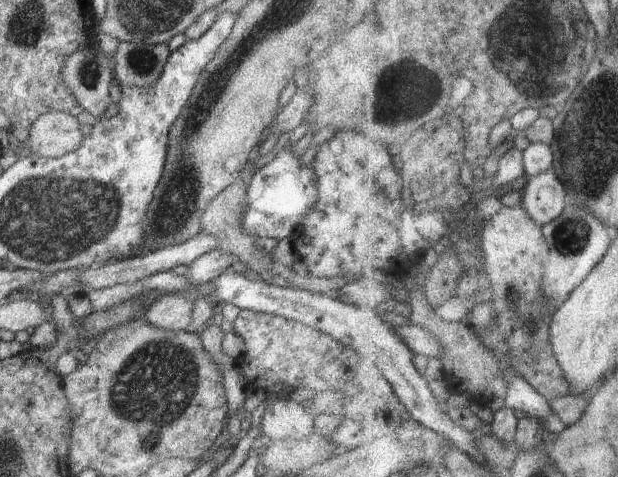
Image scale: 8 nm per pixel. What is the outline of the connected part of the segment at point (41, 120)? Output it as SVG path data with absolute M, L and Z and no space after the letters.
M50 111L41 114L30 127L29 139L22 146L29 146L31 152L37 154L38 158L56 158L63 154L78 150L83 139L78 119L72 114L64 111Z

